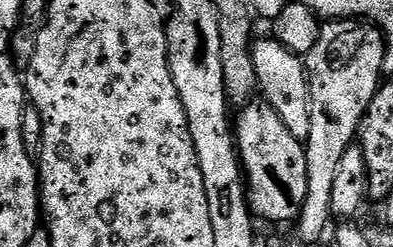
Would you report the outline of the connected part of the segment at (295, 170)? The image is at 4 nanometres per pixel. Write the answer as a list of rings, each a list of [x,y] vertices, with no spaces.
[[[263,100],[249,102],[237,114],[240,115],[234,118],[234,137],[240,152],[249,210],[257,219],[295,223],[308,191],[305,143],[286,129],[286,124],[278,120],[278,112]]]

